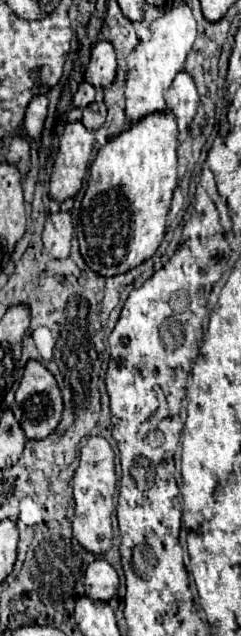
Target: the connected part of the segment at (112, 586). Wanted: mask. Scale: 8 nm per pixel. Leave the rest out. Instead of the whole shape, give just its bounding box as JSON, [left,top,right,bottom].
[85,558,119,600]

